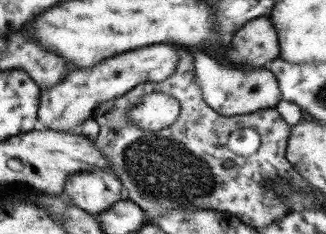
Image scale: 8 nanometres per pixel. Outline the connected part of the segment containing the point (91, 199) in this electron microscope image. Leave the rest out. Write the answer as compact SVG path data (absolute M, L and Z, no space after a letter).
M85 169L69 175L62 193L71 204L92 215L98 215L120 199L122 186L107 169Z

